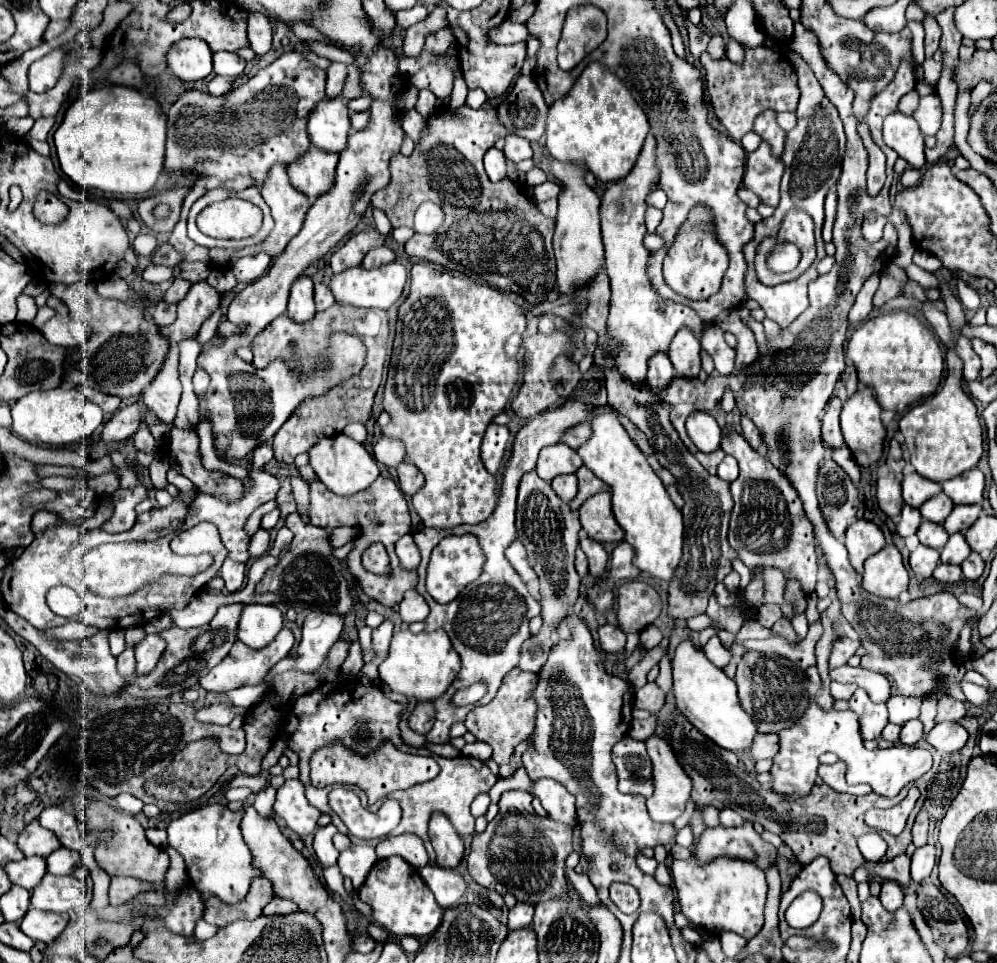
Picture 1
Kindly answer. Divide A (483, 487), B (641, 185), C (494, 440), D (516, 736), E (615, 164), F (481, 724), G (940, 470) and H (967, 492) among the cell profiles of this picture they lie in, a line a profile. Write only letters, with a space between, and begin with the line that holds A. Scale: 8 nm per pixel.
A
B
C
D F
E
G
H

